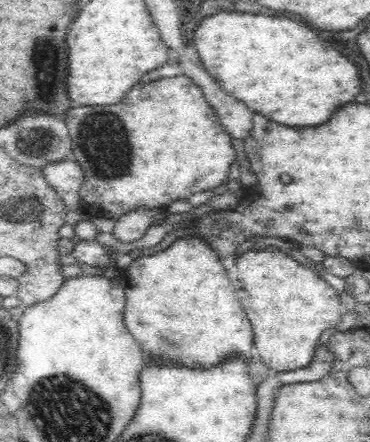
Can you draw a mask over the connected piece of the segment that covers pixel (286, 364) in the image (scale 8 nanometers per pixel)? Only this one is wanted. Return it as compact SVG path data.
M258 247L246 254L228 255L221 258L221 264L250 318L254 348L259 351L264 364L273 372L290 372L310 366L317 354L322 332L337 326L342 314L346 314L347 308L342 304L339 293L316 272L277 248Z

